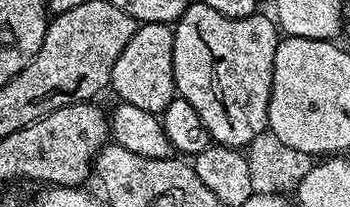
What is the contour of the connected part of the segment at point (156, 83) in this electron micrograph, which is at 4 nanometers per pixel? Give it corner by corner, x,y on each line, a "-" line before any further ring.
140,24
134,38
126,42
126,48
114,63
110,83
111,91
116,91
123,103
159,114
176,99
173,31
171,24

